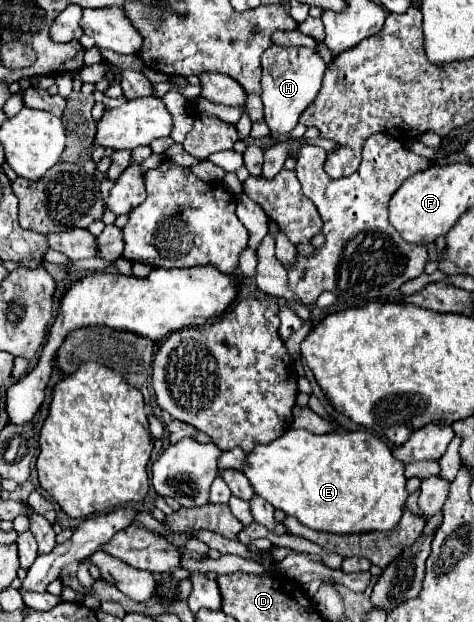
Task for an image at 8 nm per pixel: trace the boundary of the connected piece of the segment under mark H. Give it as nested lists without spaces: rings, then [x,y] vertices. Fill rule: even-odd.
[[[272,44],[262,54],[262,102],[264,120],[272,136],[284,136],[298,124],[300,114],[314,102],[318,90],[322,88],[322,74],[326,70],[324,60],[316,50],[302,46],[278,46]]]

